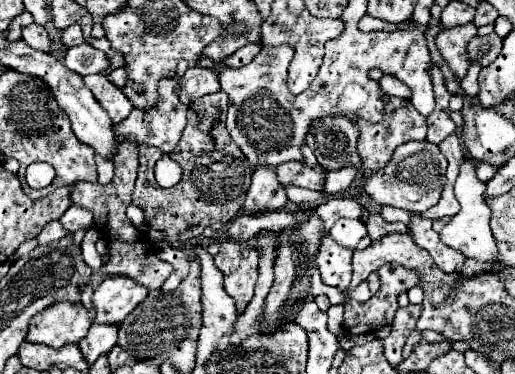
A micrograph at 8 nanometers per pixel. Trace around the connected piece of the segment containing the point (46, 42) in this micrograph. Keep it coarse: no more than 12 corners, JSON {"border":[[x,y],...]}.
{"border":[[42,25],[22,29],[22,39],[40,51],[50,51],[50,37]]}

